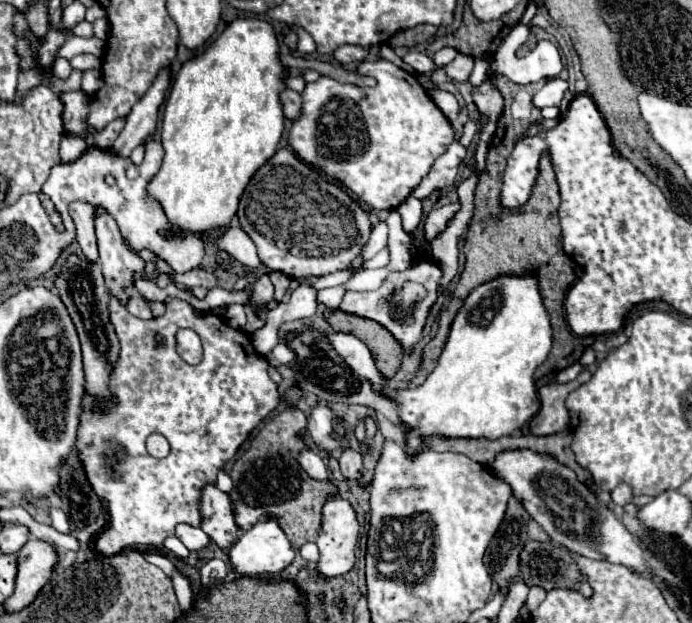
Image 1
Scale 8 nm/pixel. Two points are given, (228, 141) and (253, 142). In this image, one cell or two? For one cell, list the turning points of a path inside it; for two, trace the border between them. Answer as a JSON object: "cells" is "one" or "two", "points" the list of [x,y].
{"cells":"one","points":[[241,139]]}

